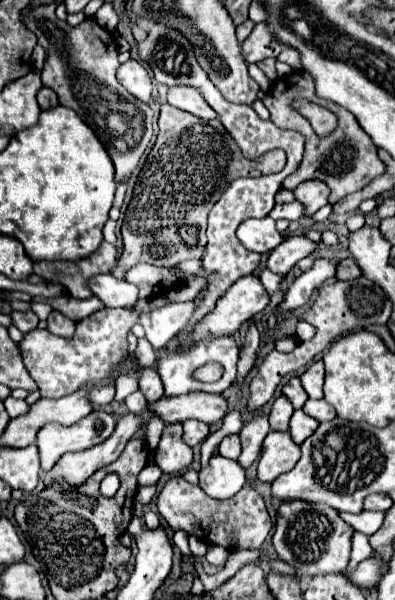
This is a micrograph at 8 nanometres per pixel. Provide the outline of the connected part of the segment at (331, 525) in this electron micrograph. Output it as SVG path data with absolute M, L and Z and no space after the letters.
M282 502L278 508L276 532L272 544L278 552L278 558L288 562L300 576L312 578L316 574L342 574L350 562L350 540L352 528L338 516L336 510L322 504L306 502Z

